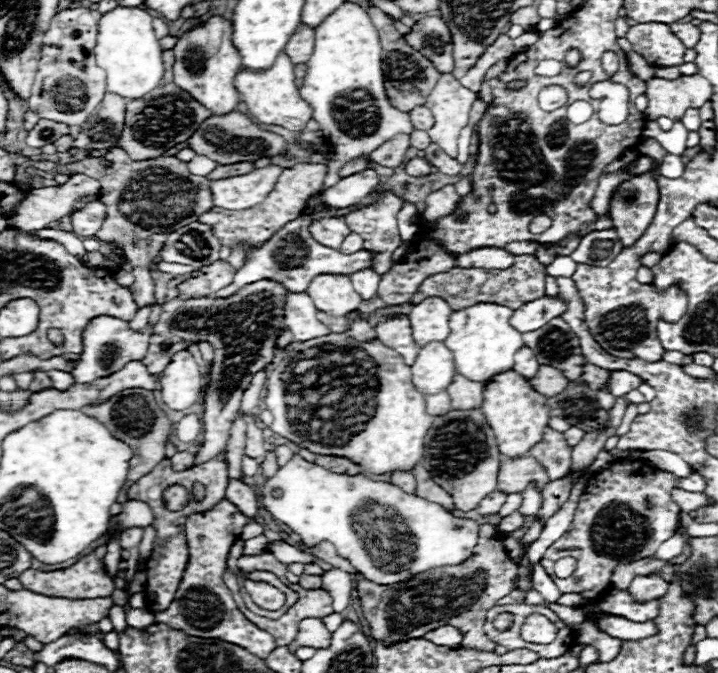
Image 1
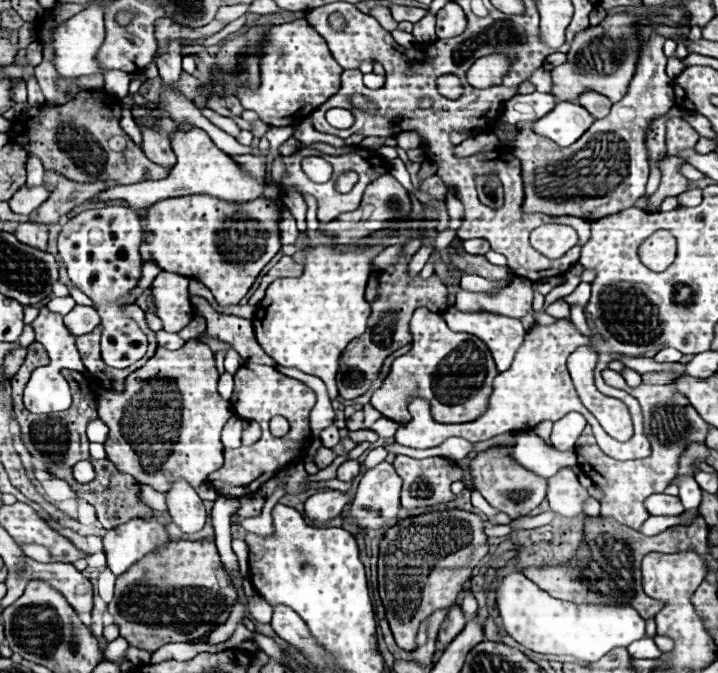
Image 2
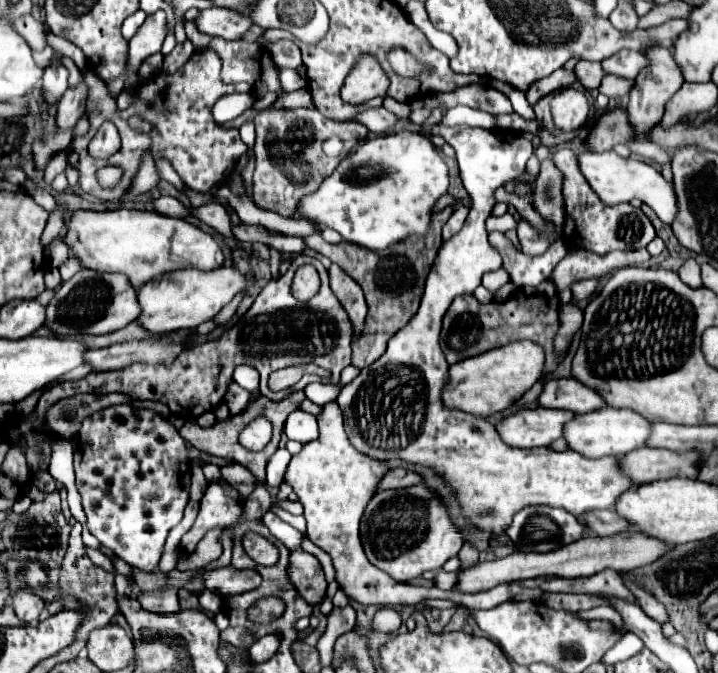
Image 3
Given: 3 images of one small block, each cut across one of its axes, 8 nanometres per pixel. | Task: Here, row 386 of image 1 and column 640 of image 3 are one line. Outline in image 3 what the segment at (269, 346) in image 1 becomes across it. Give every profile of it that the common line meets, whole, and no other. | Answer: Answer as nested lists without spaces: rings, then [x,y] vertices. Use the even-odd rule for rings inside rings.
[[[560,148],[552,156],[552,162],[558,170],[562,170],[562,194],[566,202],[566,222],[564,222],[564,234],[568,248],[586,248],[596,254],[608,254],[612,250],[636,250],[646,248],[646,244],[656,236],[652,222],[642,210],[636,210],[630,204],[618,204],[618,206],[606,206],[594,190],[590,190],[590,184],[586,184],[586,178],[580,174],[576,154],[567,148]]]

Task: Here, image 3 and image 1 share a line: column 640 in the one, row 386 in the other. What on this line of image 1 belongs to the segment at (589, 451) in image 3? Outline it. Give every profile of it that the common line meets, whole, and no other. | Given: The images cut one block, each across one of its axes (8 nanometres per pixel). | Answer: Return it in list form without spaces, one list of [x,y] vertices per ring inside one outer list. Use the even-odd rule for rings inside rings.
[[[430,342],[422,346],[416,362],[412,364],[412,382],[422,394],[446,390],[454,374],[454,356],[444,342]]]

